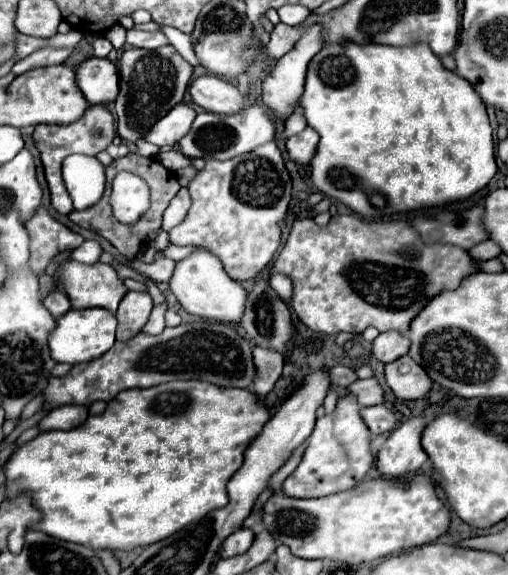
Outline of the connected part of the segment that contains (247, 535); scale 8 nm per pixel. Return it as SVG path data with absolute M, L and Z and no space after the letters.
M243 529L243 531L237 531L237 533L229 535L229 537L225 539L225 543L223 543L221 557L223 557L223 559L229 559L229 557L233 557L233 555L245 553L245 551L251 547L253 539L255 539L255 533L253 533L251 529Z

